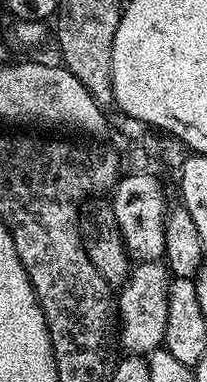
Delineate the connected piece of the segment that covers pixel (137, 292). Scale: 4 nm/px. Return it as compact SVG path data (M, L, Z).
M143 261L132 266L130 275L117 291L117 319L123 322L123 347L127 355L150 356L164 346L167 324L167 292L173 276L163 261Z

